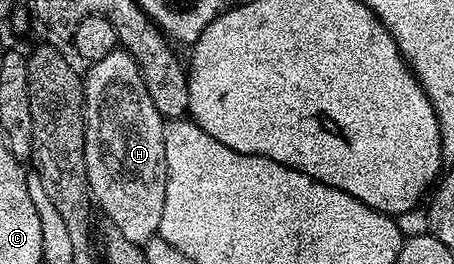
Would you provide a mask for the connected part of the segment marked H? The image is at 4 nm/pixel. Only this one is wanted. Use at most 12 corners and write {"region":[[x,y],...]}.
{"region":[[126,51],[85,76],[98,211],[142,246],[165,210],[165,121]]}

